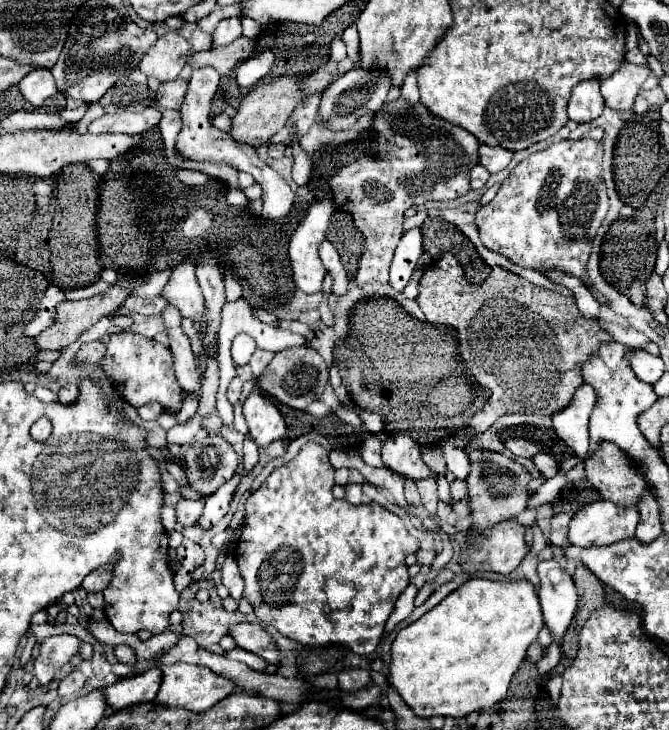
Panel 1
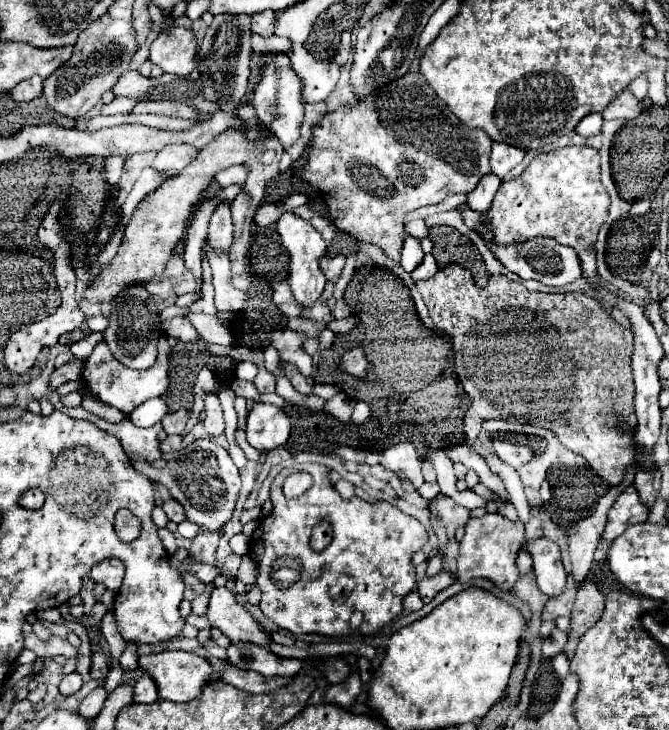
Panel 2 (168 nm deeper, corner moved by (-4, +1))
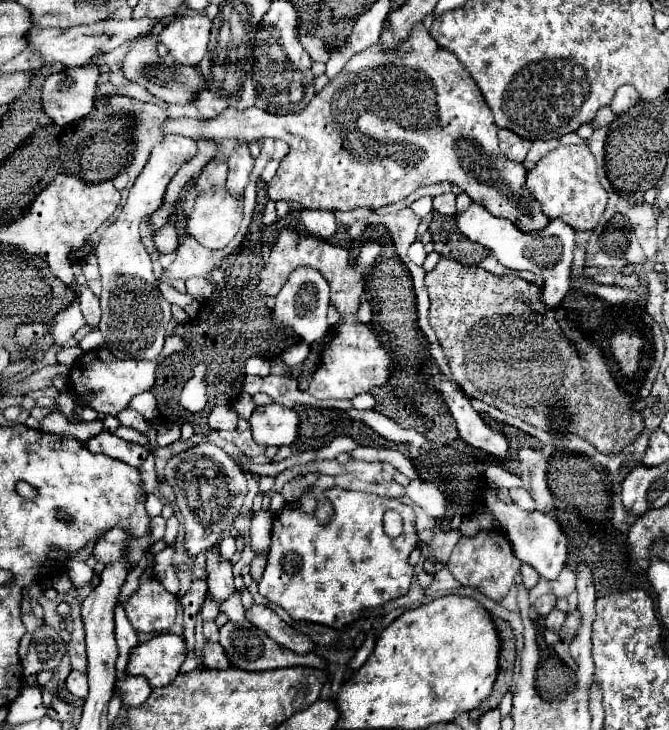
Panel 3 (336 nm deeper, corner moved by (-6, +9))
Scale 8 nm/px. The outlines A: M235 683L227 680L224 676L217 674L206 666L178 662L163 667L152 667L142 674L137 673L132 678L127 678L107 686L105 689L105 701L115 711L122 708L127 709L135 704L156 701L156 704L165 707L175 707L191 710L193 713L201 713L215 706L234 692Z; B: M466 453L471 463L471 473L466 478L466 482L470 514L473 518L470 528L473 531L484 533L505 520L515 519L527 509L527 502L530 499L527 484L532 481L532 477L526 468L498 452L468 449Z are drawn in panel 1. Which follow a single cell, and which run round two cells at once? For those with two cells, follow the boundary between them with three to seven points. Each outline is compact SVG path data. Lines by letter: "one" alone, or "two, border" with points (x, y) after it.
A: two, border (160, 667), (161, 678), (154, 697), (155, 700)
B: one

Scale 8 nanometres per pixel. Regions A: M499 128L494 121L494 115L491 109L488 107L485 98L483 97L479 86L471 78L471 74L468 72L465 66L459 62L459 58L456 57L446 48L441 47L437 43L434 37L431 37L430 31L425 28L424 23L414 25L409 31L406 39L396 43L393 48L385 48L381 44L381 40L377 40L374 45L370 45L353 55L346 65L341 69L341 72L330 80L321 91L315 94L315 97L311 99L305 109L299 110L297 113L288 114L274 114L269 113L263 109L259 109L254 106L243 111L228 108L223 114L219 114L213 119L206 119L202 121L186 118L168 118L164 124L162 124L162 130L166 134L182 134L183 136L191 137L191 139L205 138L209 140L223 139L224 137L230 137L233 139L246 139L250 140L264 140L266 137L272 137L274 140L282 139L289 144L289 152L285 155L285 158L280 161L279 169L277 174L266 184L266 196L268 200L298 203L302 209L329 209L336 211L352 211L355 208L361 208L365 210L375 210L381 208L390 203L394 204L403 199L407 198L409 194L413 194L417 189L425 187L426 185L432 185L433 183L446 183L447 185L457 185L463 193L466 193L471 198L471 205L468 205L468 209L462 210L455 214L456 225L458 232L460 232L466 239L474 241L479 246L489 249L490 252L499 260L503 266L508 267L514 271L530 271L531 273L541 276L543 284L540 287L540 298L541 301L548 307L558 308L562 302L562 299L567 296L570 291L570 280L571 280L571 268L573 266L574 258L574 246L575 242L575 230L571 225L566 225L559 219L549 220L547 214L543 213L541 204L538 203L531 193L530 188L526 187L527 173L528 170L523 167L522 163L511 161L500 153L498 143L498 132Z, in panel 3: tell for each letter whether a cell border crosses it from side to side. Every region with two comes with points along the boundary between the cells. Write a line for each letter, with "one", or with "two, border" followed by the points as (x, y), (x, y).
A: two, border (471, 202), (480, 204), (492, 214), (507, 218), (524, 232), (539, 230), (550, 220)

